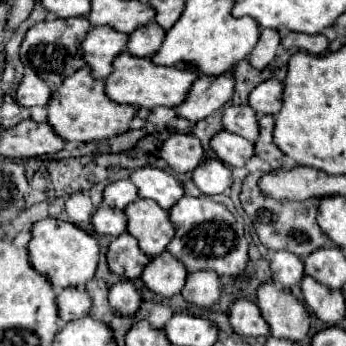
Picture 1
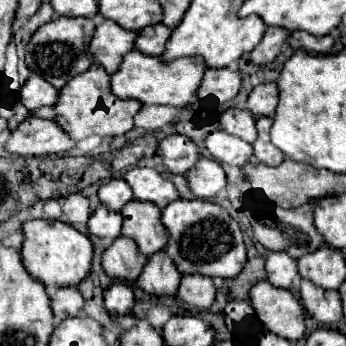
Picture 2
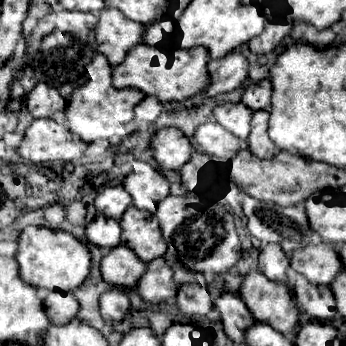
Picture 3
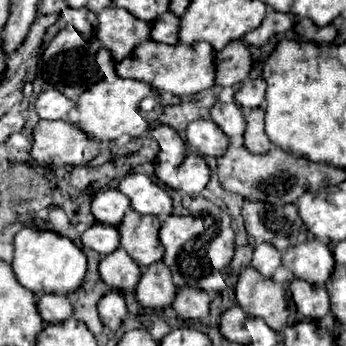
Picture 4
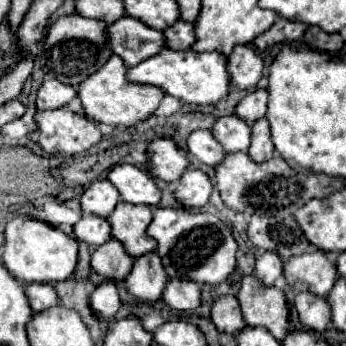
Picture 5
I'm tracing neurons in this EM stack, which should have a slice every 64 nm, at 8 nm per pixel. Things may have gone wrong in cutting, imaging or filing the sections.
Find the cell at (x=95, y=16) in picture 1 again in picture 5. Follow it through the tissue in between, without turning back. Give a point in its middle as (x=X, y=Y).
(x=144, y=2)

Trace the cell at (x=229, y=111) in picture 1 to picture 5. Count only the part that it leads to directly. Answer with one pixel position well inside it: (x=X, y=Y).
(x=234, y=134)

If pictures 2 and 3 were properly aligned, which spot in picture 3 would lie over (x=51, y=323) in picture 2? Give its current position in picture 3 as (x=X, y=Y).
(x=54, y=329)

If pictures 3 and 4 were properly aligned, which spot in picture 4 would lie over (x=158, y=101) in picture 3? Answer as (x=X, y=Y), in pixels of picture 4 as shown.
(x=156, y=97)

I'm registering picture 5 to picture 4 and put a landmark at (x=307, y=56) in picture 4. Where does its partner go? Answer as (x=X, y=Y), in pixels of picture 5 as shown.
(x=312, y=66)

